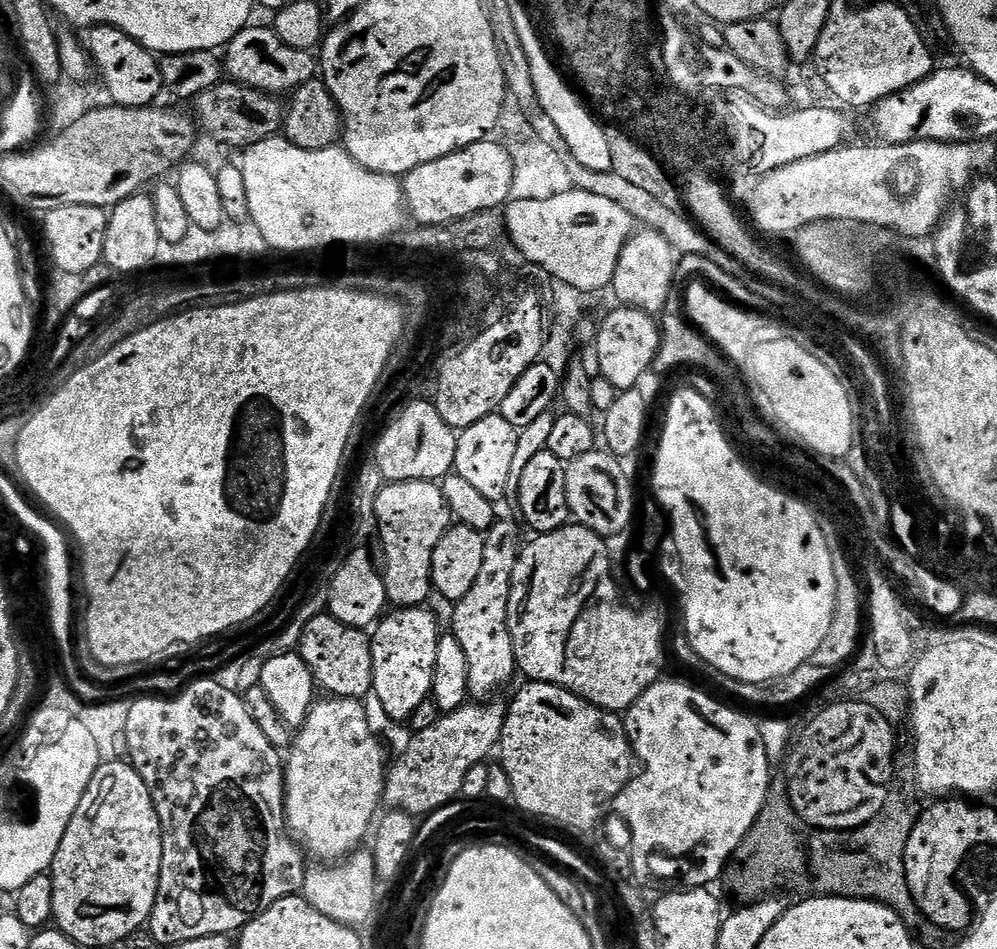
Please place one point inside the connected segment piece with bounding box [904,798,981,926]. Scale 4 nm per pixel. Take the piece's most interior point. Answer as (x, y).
(941, 833)

